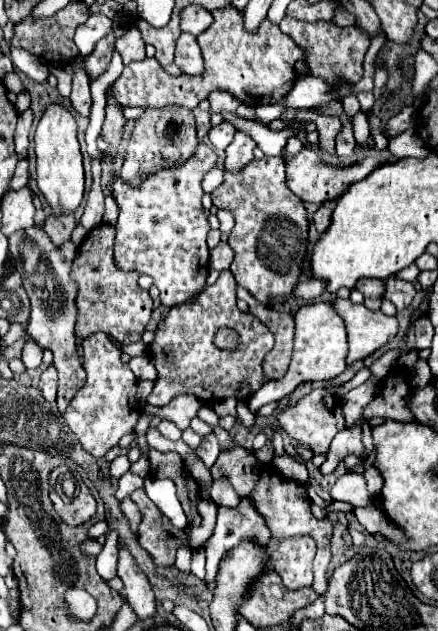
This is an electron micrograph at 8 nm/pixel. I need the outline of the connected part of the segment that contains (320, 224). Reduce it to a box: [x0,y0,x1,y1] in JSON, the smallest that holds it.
[313,204,331,232]

